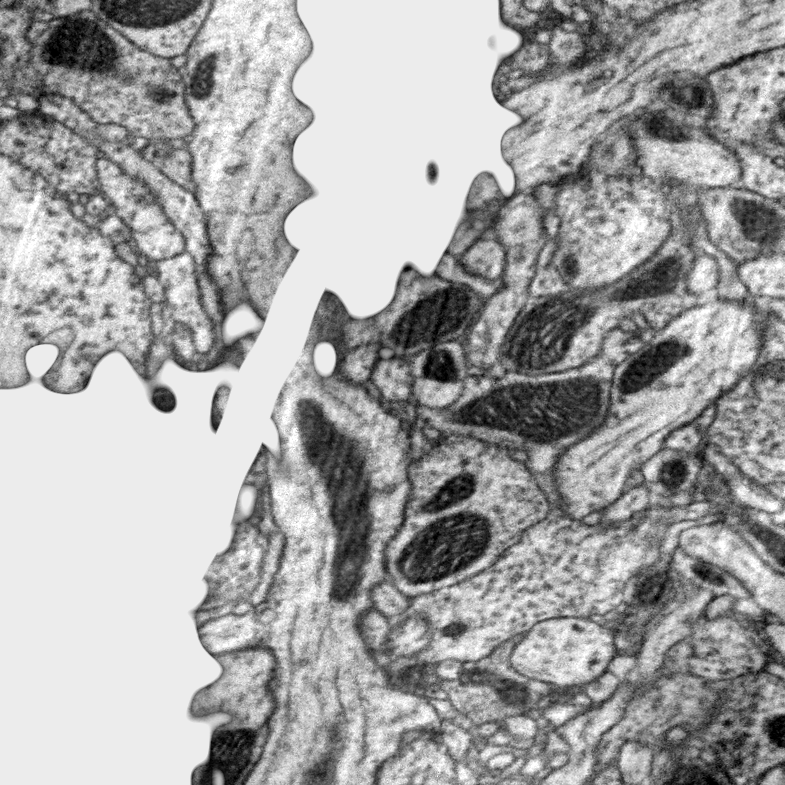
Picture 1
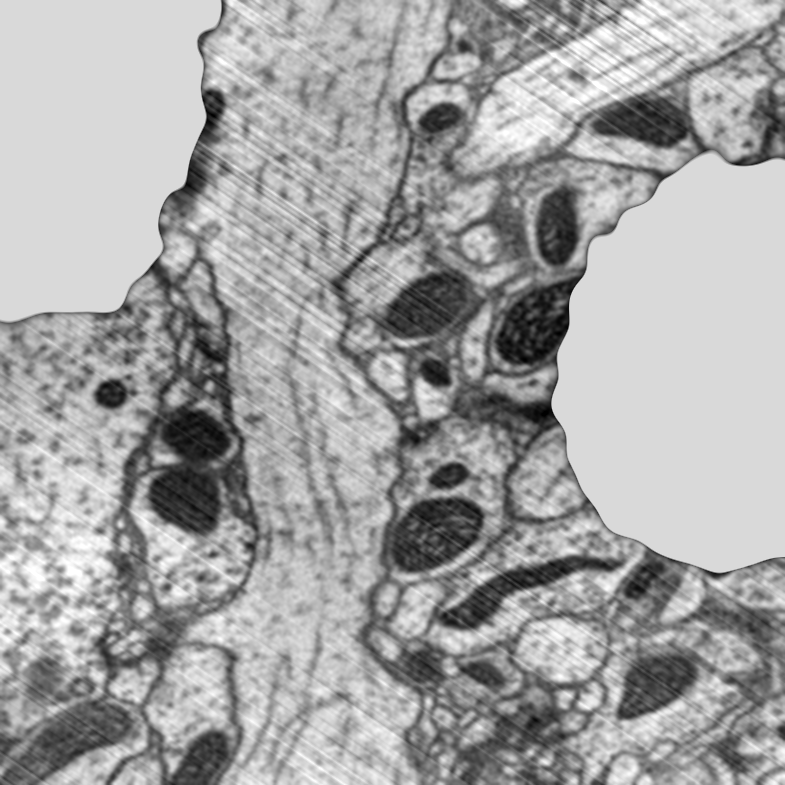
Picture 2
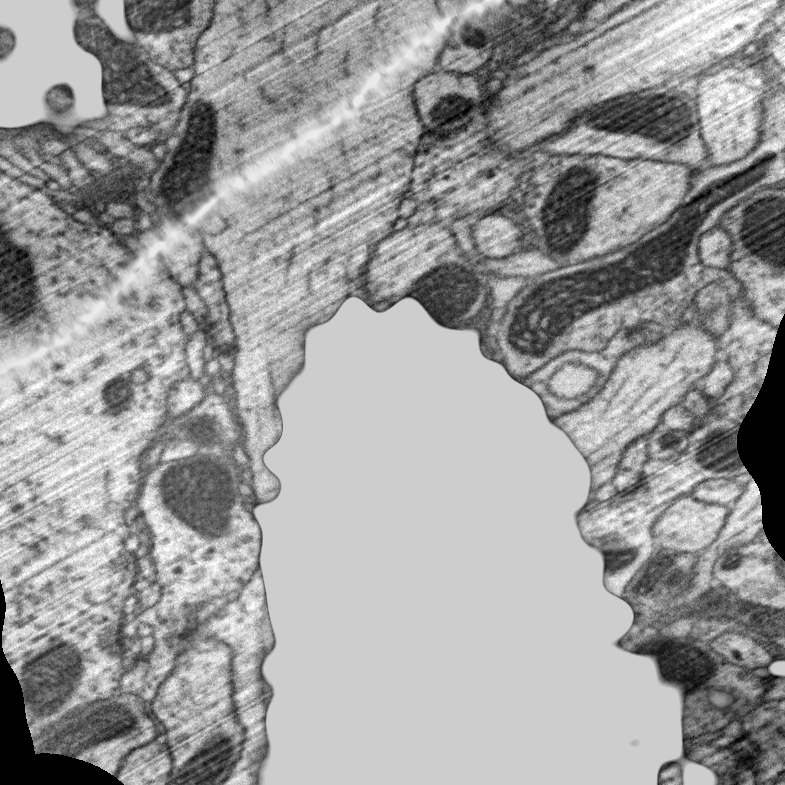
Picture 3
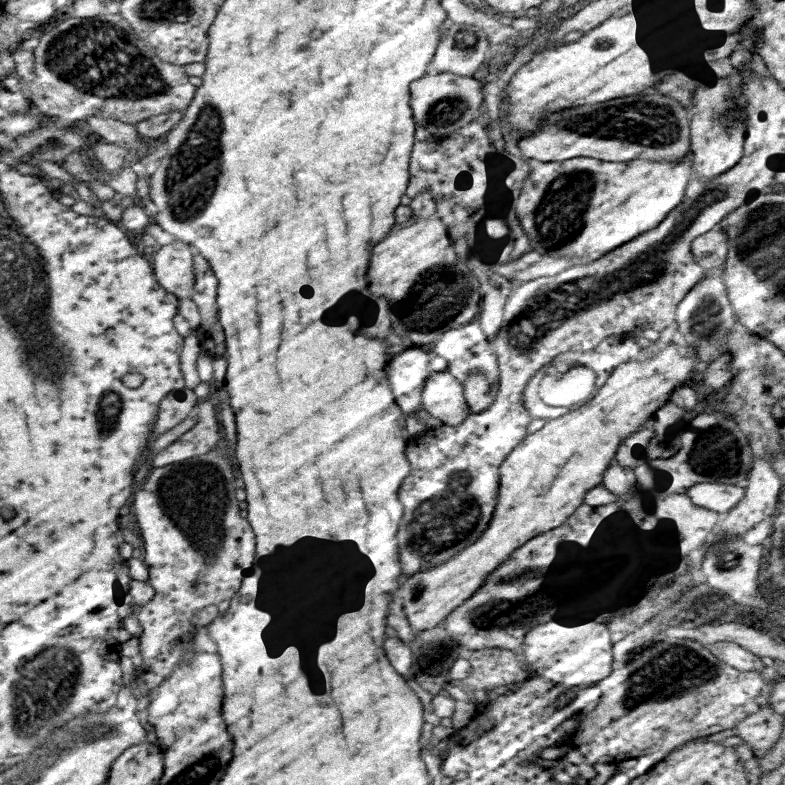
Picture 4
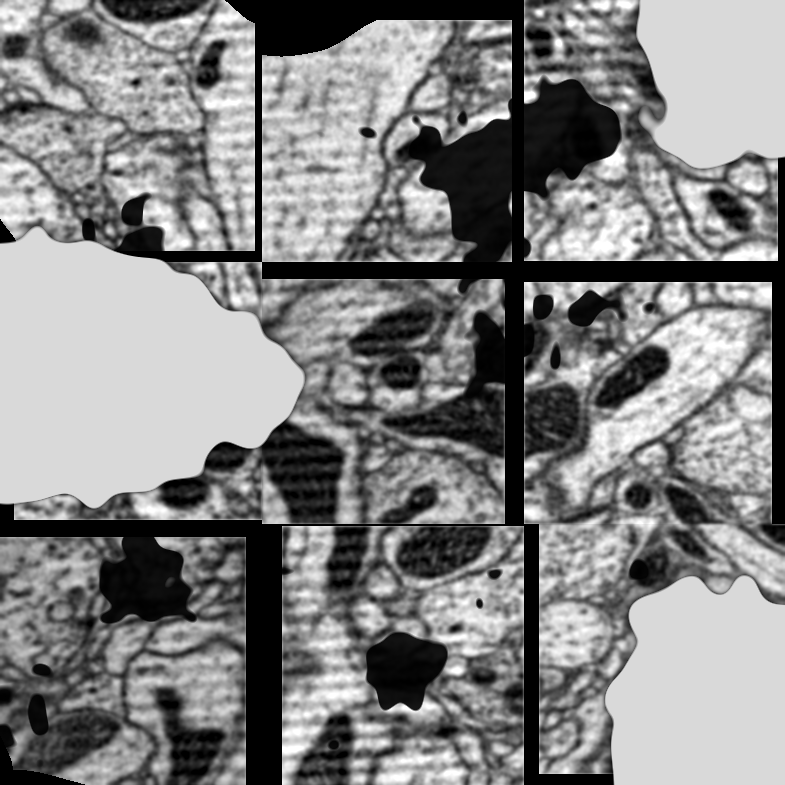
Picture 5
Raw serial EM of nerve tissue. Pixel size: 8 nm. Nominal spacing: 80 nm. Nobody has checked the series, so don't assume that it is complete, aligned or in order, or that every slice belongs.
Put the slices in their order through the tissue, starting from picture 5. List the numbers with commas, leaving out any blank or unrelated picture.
5, 1, 2, 3, 4

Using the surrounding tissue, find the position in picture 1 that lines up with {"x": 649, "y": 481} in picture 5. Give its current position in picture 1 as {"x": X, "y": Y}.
{"x": 680, "y": 469}

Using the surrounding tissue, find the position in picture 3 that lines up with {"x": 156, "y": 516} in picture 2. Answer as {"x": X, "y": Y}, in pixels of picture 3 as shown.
{"x": 164, "y": 511}

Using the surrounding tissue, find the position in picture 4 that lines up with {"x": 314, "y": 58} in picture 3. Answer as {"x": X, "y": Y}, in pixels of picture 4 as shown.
{"x": 322, "y": 53}

